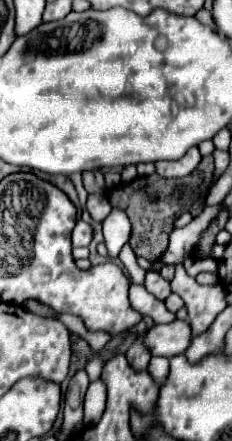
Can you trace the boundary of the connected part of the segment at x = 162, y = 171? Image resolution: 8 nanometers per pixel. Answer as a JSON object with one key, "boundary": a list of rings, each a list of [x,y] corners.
{"boundary":[[[192,147],[180,159],[174,159],[174,161],[158,161],[156,163],[156,173],[160,177],[186,177],[186,175],[190,175],[198,167],[200,159],[202,159],[202,155],[200,155],[198,147]]]}

